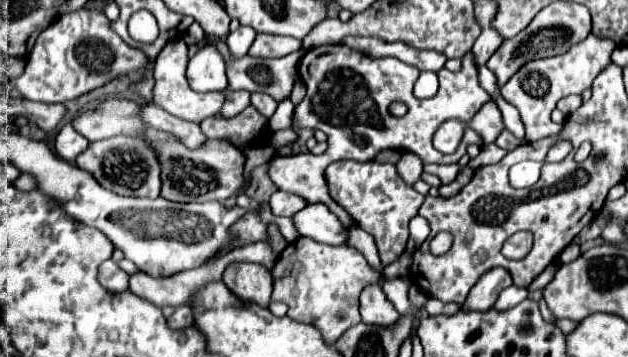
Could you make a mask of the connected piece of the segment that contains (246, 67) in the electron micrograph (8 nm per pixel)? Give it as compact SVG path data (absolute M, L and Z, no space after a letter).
M213 40L209 42L213 44L219 54L223 56L225 64L227 64L227 76L229 76L229 88L233 90L247 90L247 92L265 92L265 94L271 94L275 100L283 100L291 94L293 90L293 76L297 72L297 66L299 66L299 60L301 60L301 52L299 54L289 54L289 56L283 56L283 58L277 58L277 60L271 60L271 58L253 58L249 54L241 56L241 58L235 58L231 56L227 44L223 40Z

